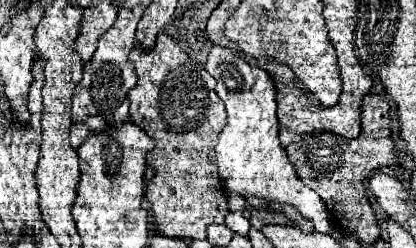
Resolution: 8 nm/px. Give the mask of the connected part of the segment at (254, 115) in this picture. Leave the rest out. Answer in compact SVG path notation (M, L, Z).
M213 46L207 58L207 72L217 80L217 96L227 108L227 124L215 146L219 176L229 192L247 198L255 208L293 206L305 220L311 220L317 232L331 232L333 218L325 202L307 188L293 170L285 150L277 138L277 102L275 86L269 74L257 66L249 66L235 50Z

